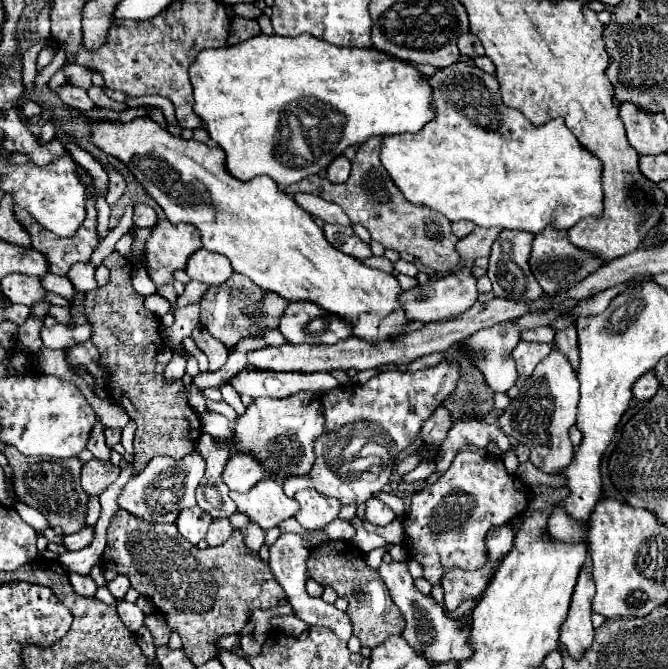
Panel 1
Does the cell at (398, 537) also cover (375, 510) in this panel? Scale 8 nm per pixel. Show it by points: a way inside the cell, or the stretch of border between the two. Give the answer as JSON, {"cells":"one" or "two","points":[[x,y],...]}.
{"cells":"two","points":[[366,520],[368,520],[372,525],[386,526],[392,523],[392,521],[397,518]]}

